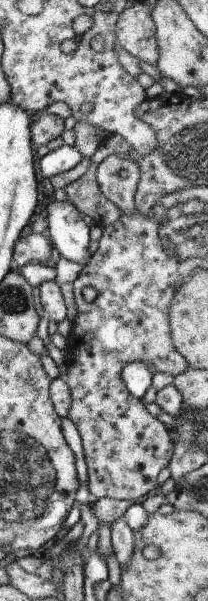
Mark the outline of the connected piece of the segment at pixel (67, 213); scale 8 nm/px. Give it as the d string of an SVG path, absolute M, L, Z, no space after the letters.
M69 200L49 202L44 212L49 240L63 258L85 266L91 258L91 222Z

